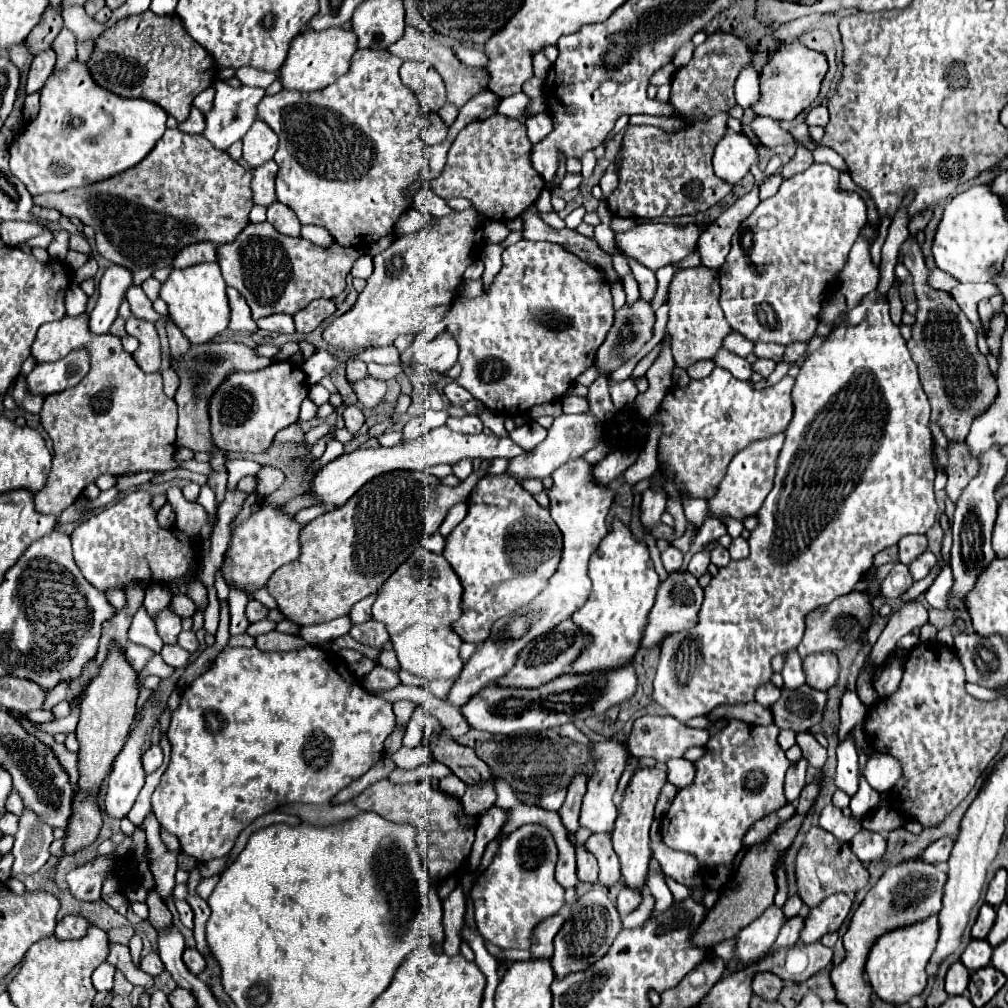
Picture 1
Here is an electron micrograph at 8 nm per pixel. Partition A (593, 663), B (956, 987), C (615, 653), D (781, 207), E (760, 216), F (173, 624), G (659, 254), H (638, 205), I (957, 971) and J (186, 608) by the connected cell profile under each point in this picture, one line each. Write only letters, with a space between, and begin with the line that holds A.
A C
B I
D E
F
G
H
J

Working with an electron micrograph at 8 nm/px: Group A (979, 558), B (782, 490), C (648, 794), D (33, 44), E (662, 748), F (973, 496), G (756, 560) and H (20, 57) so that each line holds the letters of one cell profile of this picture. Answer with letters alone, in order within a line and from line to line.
A F
B G
C
D
E
H

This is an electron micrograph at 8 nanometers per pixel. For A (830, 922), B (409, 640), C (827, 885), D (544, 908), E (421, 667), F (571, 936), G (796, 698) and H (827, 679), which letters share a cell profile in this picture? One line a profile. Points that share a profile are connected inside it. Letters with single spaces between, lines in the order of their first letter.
A
B E
C
D
F
G
H

